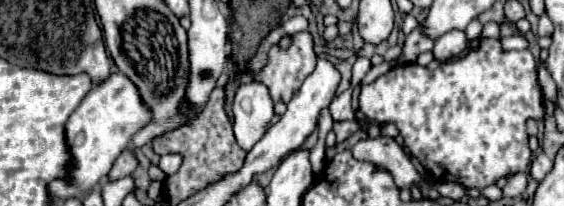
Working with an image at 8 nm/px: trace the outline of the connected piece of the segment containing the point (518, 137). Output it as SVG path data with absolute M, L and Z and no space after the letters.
M476 18L468 24L466 28L466 38L468 42L478 42L476 48L472 48L464 58L458 58L456 62L448 62L448 64L440 64L436 70L432 70L432 74L422 74L422 66L420 64L404 64L400 68L394 68L390 72L386 72L384 76L376 78L372 84L368 86L362 86L362 92L360 92L360 112L364 112L364 116L368 120L376 120L378 124L386 124L386 122L394 122L400 130L400 136L404 138L404 144L406 148L412 152L412 156L416 156L426 172L436 180L436 182L458 182L462 186L476 186L476 188L486 188L490 184L494 184L496 180L504 178L504 176L514 176L514 174L520 174L520 172L526 172L530 162L532 162L532 152L528 148L528 132L526 132L526 120L532 118L536 122L540 122L544 118L544 112L546 112L546 102L544 102L544 96L542 96L542 88L540 88L540 82L538 82L538 70L536 70L536 60L532 56L530 50L502 50L502 44L498 38L484 38L482 36L482 22Z

